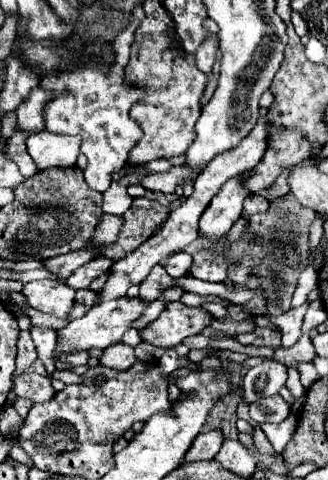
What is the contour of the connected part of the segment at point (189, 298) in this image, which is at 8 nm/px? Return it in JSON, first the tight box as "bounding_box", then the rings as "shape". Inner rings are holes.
{"bounding_box":[180,292,233,307],"shape":[[[185,292],[185,294],[180,299],[180,301],[182,303],[185,303],[185,305],[191,306],[191,307],[199,307],[204,302],[215,302],[215,303],[223,304],[225,306],[229,306],[233,304],[232,302],[222,299],[220,297],[200,296],[198,294],[189,293],[189,292]]]}

